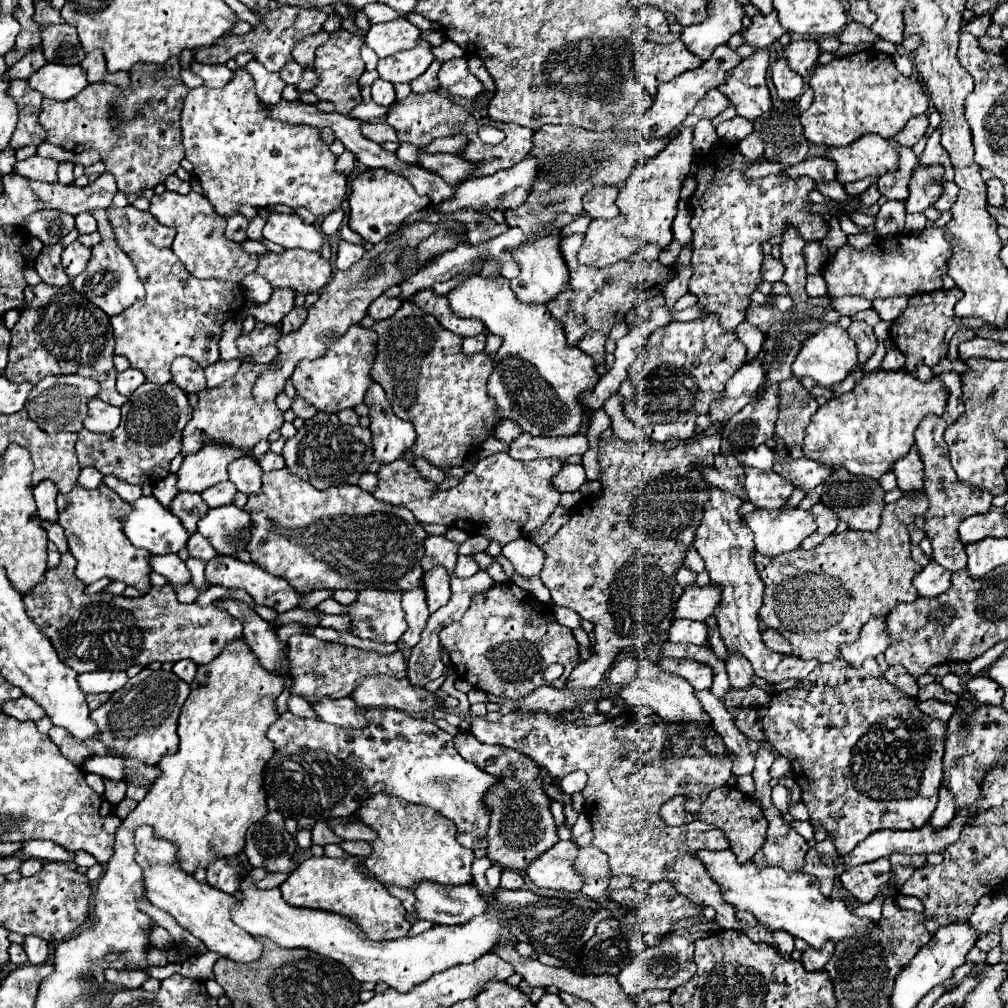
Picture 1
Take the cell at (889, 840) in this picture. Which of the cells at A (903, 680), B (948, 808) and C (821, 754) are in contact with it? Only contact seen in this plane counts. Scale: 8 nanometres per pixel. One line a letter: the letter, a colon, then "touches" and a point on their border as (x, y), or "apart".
A: apart
B: touches (944, 827)
C: touches (884, 828)

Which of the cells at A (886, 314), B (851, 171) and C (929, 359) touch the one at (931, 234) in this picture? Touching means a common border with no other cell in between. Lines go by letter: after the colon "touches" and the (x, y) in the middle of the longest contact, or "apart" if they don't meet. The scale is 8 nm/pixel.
A: touches (893, 296)
B: apart
C: touches (926, 291)

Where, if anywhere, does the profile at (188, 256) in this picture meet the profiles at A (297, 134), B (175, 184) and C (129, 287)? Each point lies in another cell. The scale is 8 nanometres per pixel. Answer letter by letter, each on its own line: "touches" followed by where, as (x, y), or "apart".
A: touches (213, 207)
B: touches (177, 192)
C: apart

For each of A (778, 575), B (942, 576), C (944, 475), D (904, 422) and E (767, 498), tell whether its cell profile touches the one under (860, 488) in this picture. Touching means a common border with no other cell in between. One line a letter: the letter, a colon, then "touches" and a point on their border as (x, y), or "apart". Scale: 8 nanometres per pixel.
A: touches (870, 531)
B: apart
C: apart
D: touches (866, 478)
E: apart

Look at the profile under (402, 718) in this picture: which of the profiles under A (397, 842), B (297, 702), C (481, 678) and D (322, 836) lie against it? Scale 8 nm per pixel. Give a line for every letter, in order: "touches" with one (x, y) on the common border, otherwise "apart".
A: touches (418, 804)
B: touches (300, 715)
C: apart
D: touches (317, 820)

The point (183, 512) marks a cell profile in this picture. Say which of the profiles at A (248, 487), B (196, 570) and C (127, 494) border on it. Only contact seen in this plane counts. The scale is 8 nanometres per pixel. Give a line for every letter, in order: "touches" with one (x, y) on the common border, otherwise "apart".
A: apart
B: apart
C: apart

